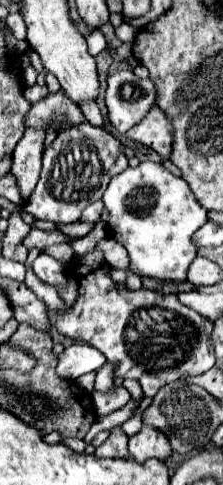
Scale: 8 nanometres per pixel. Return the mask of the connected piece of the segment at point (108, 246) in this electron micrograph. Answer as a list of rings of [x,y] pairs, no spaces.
[[[111,236],[101,240],[97,246],[101,246],[101,250],[105,252],[105,260],[109,262],[111,268],[123,270],[127,274],[135,274],[135,272],[131,272],[131,264],[127,260],[127,250],[119,242],[115,242]]]

